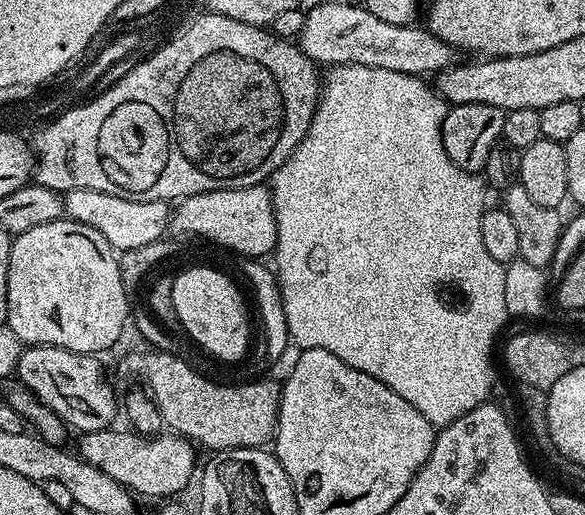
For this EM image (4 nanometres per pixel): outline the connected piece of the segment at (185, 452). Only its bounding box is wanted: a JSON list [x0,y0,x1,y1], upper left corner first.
[76,427,196,499]

